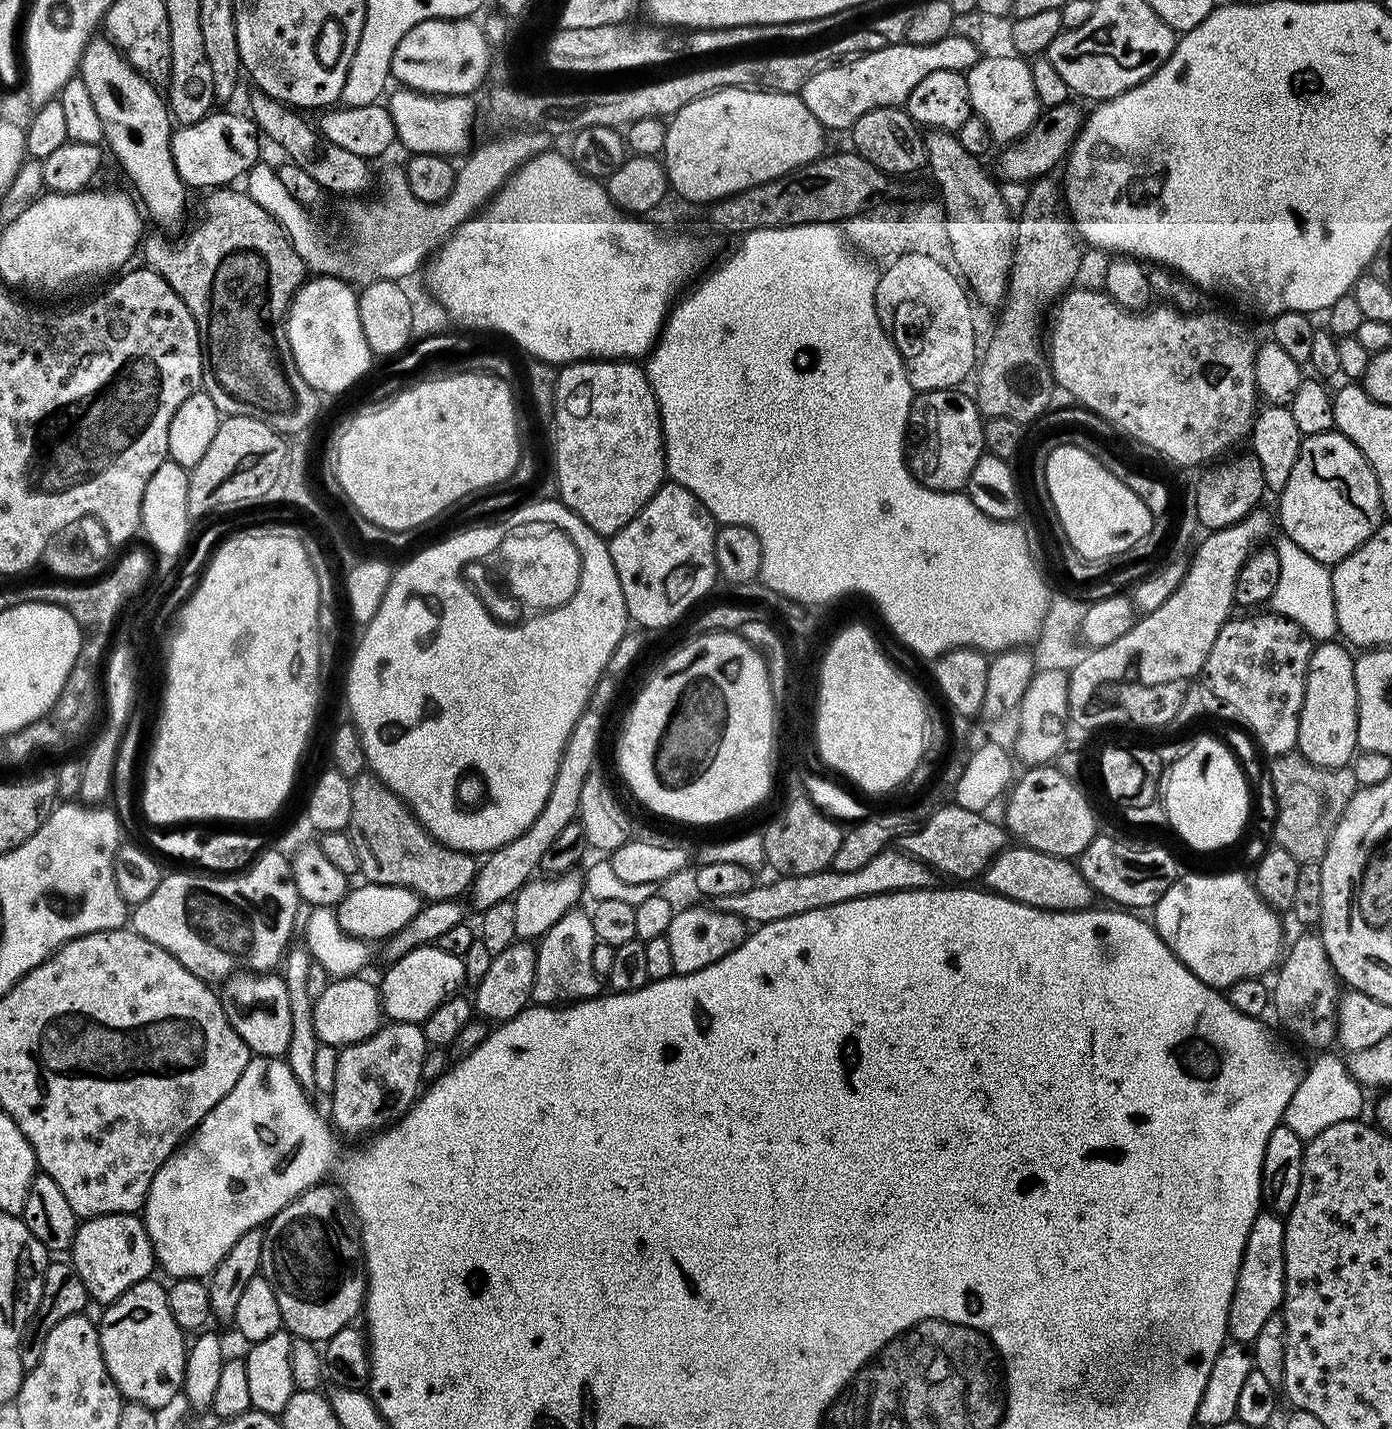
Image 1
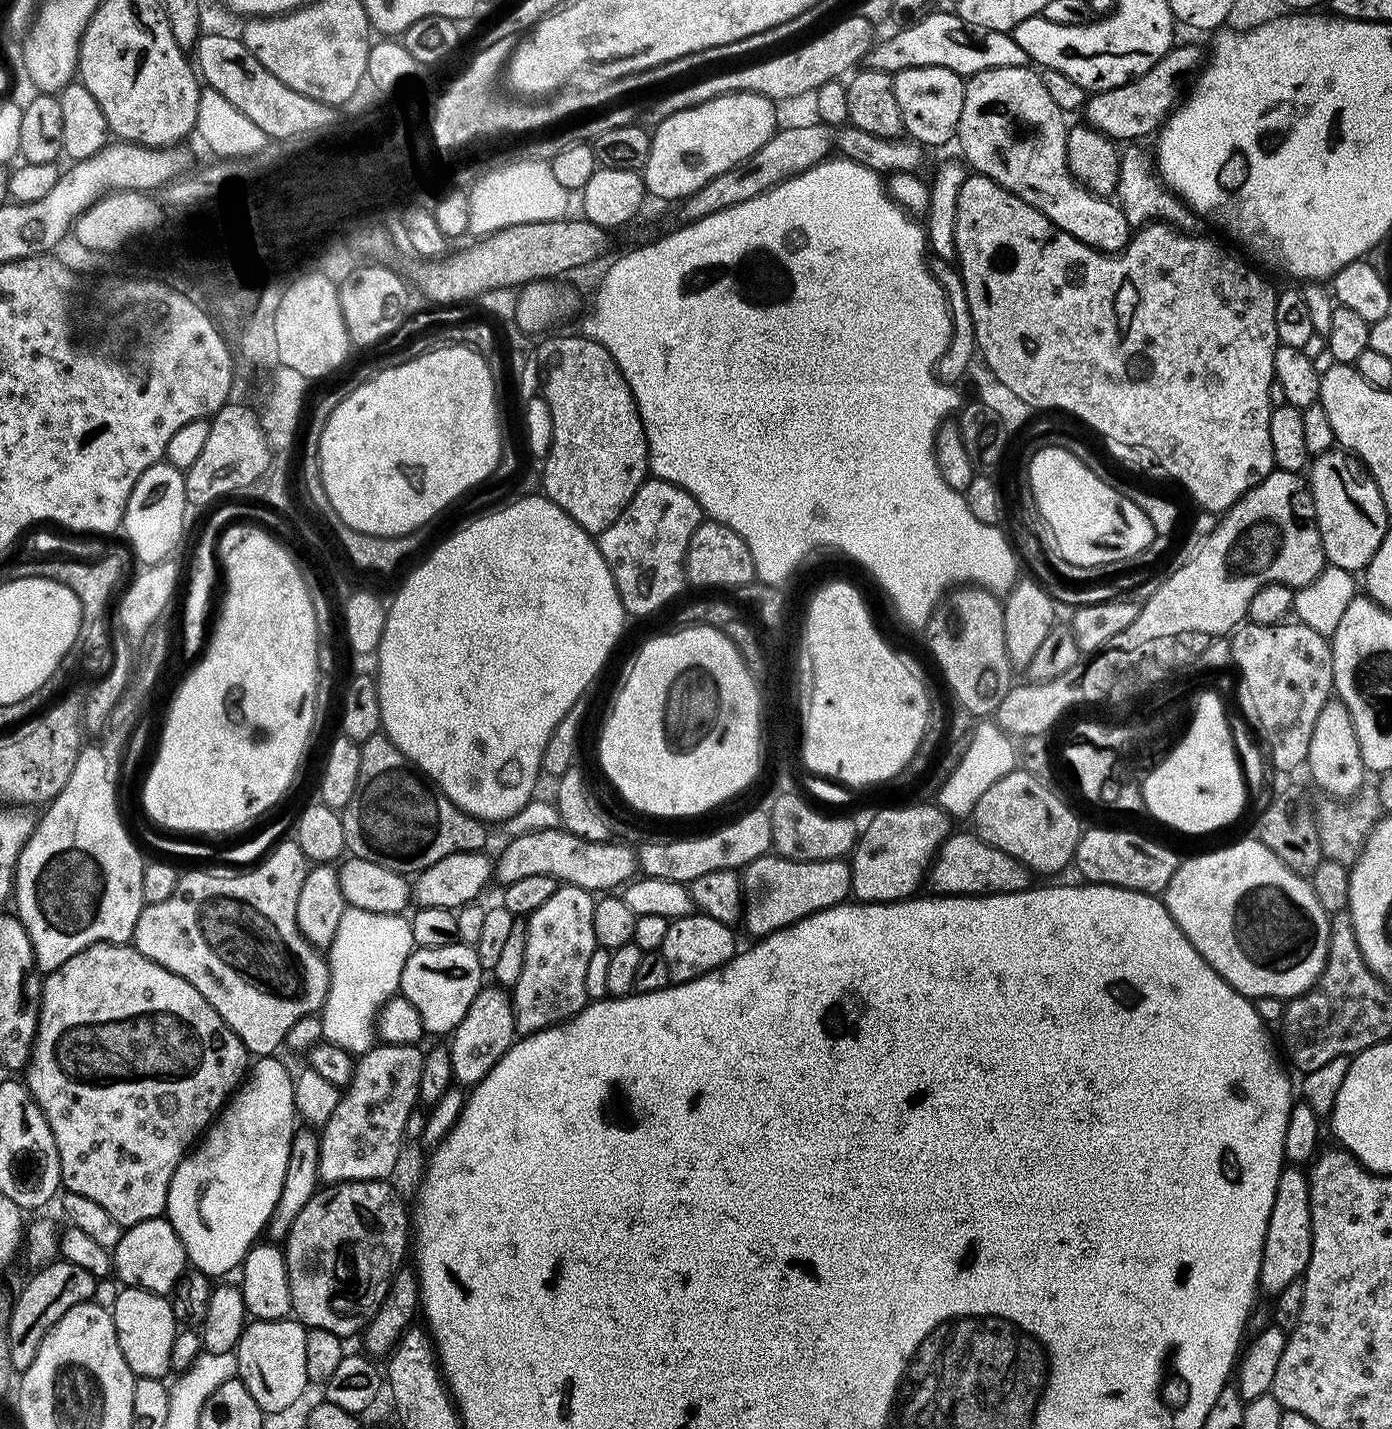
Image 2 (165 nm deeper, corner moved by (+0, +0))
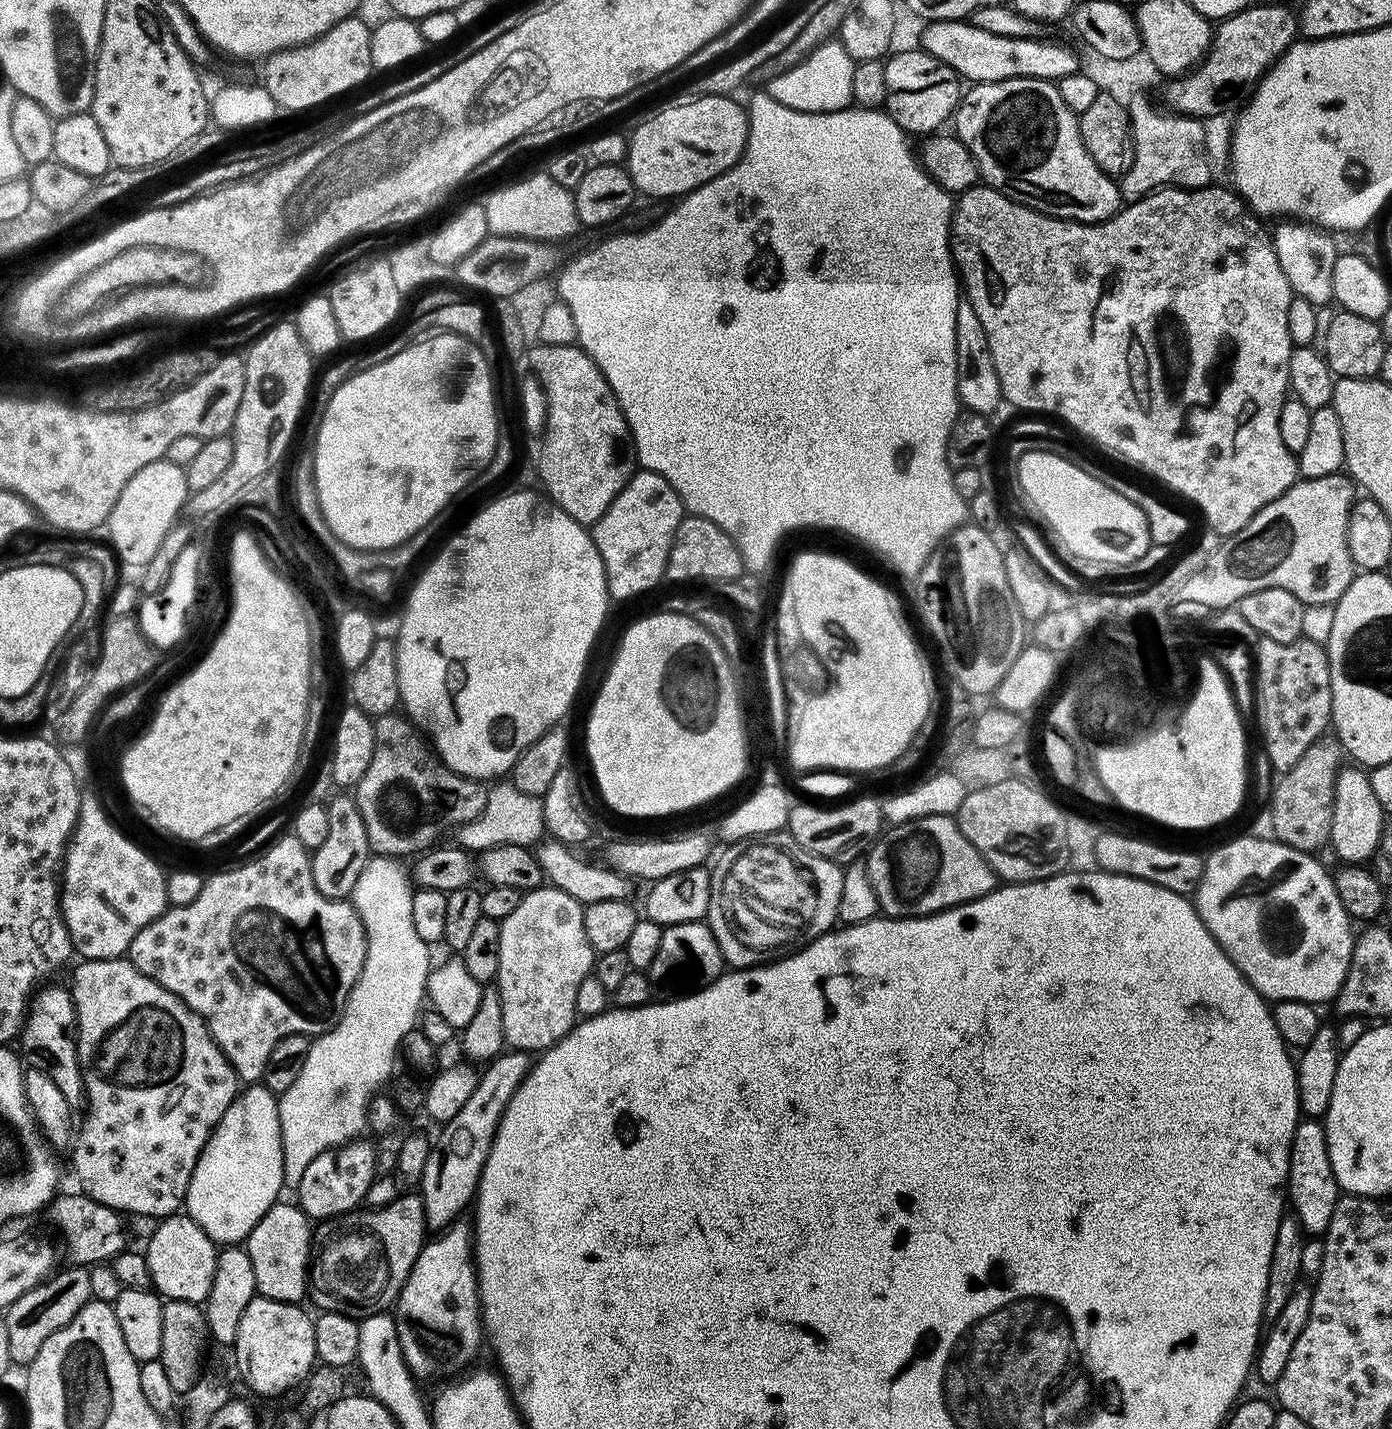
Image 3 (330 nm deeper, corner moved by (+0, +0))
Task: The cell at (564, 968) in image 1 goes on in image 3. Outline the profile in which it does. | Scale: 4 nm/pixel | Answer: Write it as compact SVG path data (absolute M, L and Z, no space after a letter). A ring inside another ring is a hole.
M541 886L525 892L521 895L518 906L511 911L510 916L500 921L500 937L498 938L498 974L494 981L494 987L498 990L502 1002L502 1030L504 1031L504 1043L509 1049L525 1052L527 1054L539 1054L546 1048L552 1048L571 1028L578 1023L576 1003L578 1002L578 986L582 986L582 978L593 975L594 953L590 942L586 938L586 924L584 922L584 905L571 897L570 894L553 886Z

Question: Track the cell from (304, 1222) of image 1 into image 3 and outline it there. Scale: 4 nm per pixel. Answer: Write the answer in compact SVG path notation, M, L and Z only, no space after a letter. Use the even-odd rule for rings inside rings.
M401 1194L384 1208L368 1208L338 1216L315 1225L308 1269L307 1295L320 1312L337 1312L359 1322L370 1314L389 1311L400 1296L402 1286L426 1243L423 1202L419 1195Z

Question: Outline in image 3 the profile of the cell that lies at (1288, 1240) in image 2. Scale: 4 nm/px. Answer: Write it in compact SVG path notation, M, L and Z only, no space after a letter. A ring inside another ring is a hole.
M1316 1118L1301 1119L1294 1130L1288 1163L1286 1200L1290 1205L1291 1215L1309 1237L1323 1237L1341 1195L1338 1182L1334 1178L1334 1166L1330 1166L1330 1150L1326 1146L1323 1123Z

